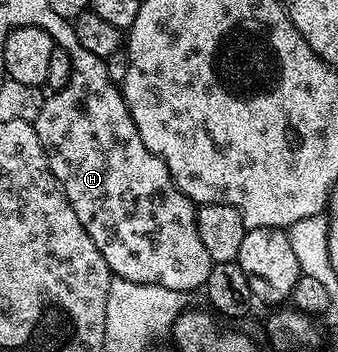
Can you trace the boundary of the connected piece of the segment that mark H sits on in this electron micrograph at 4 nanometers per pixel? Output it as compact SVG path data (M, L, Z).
M90 49L76 51L76 55L70 55L70 61L72 62L70 81L61 91L53 91L45 98L40 110L40 118L35 120L34 126L37 133L40 134L42 149L46 153L50 169L60 183L60 187L66 193L66 197L72 202L72 208L78 217L78 221L82 221L82 229L86 229L86 233L90 233L90 241L94 241L94 245L98 245L98 253L102 253L106 265L111 269L115 278L134 281L135 283L149 283L150 285L189 293L195 292L195 287L203 288L210 277L213 261L210 253L206 253L206 245L202 245L202 237L198 237L197 204L186 198L178 190L175 181L172 179L170 169L166 169L166 165L161 159L154 153L150 153L150 149L146 149L146 145L134 125L134 117L130 117L130 109L124 100L123 90L114 81L110 81L107 62L99 59L94 53L90 53Z

